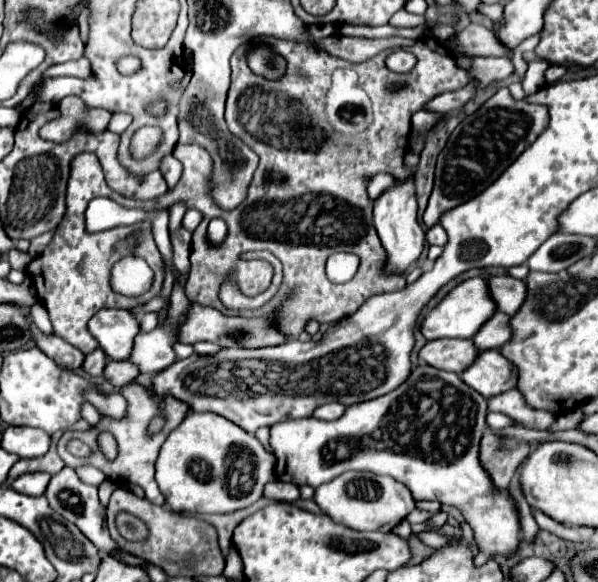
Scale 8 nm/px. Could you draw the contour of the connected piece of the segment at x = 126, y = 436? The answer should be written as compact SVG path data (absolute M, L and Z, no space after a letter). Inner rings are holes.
M128 384L122 394L124 394L124 398L128 400L128 416L126 416L124 420L114 420L114 418L104 416L102 422L100 422L98 426L94 426L90 432L66 432L66 434L60 438L60 442L58 442L58 454L60 454L60 458L64 458L66 466L78 468L78 466L90 464L90 466L102 470L102 472L104 472L110 480L114 480L114 482L134 482L134 484L138 484L138 486L144 488L146 498L148 498L150 502L162 506L162 504L164 504L164 498L162 498L162 494L160 494L160 490L158 490L158 484L156 484L156 480L154 480L154 462L156 462L156 458L158 458L158 450L160 450L162 442L166 440L166 436L168 436L168 434L184 420L184 416L188 414L188 406L186 406L184 402L178 402L176 398L170 398L170 396L168 396L168 398L166 398L166 406L160 408L160 406L158 406L158 400L150 394L150 390L142 388L140 384ZM154 416L164 416L164 420L166 420L164 428L162 428L158 434L150 434L150 432L148 432L148 424L150 424L150 420L152 420ZM104 430L110 432L110 434L116 438L118 456L116 456L114 460L108 460L108 458L100 452L100 448L96 446L96 436L98 436L100 432L104 432ZM74 438L86 442L86 444L94 450L94 454L92 454L90 458L84 458L84 460L82 460L82 458L74 458L74 456L68 452L68 440L74 440Z

